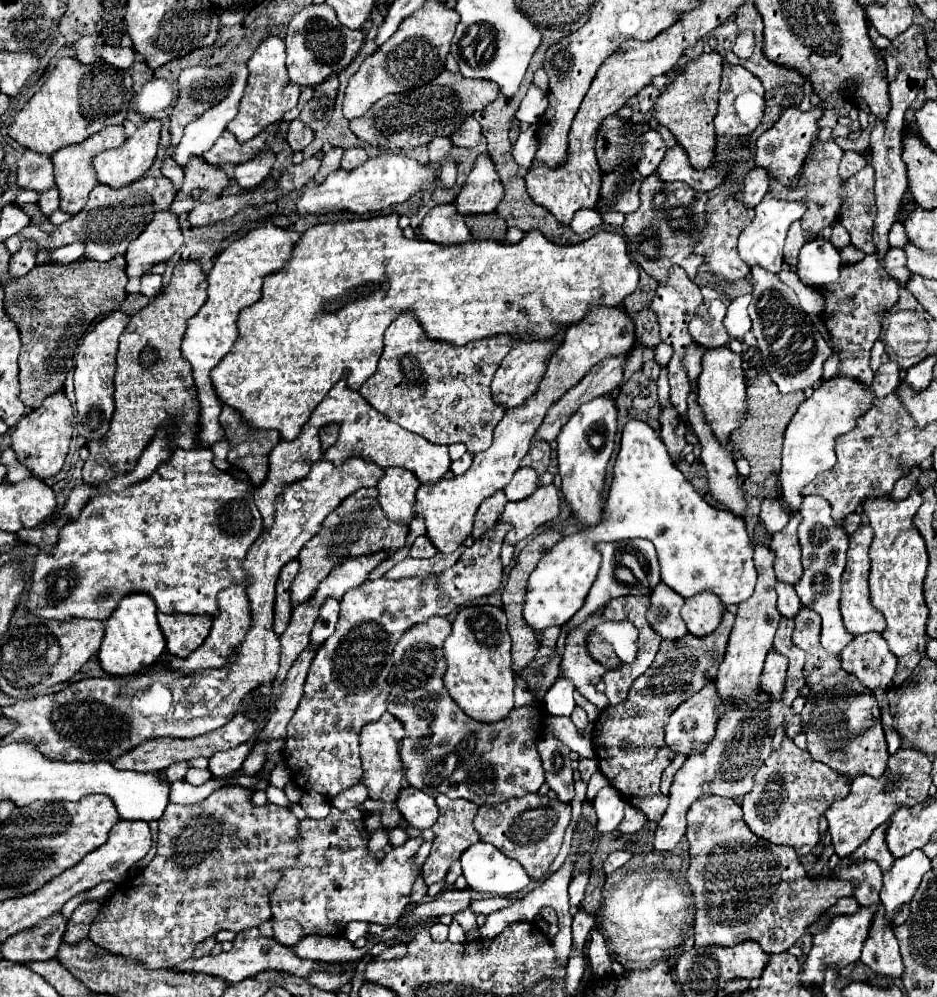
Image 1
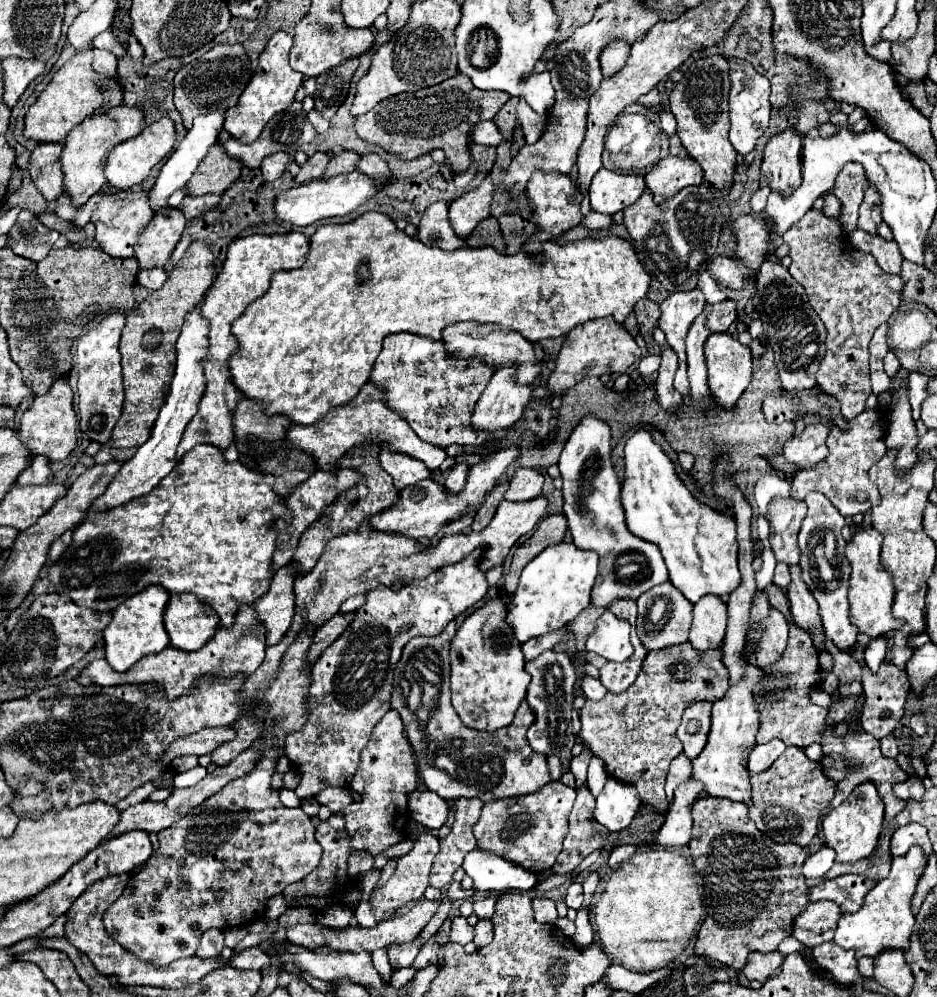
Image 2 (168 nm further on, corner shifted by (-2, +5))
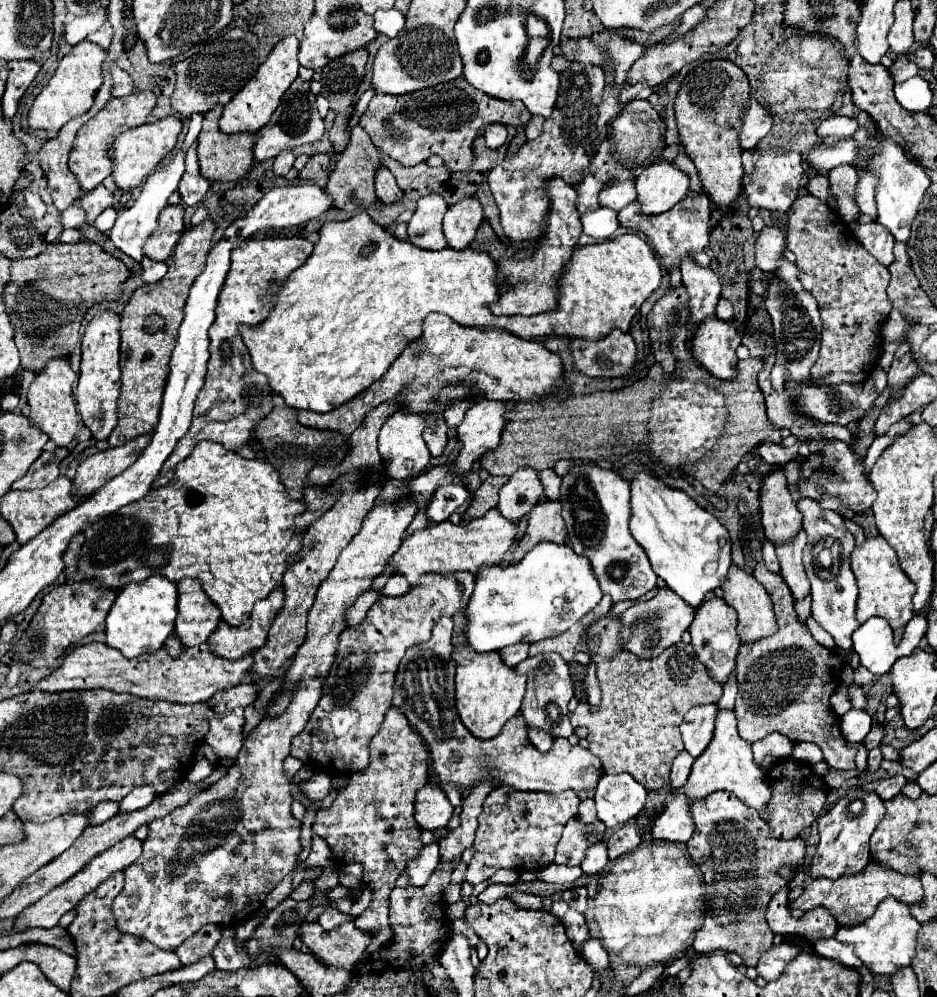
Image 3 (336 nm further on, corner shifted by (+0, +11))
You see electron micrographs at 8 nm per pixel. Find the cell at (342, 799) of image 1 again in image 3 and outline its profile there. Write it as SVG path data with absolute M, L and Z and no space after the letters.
M316 772L316 774L312 774L312 778L302 780L298 784L298 788L300 788L302 794L306 794L314 802L314 800L324 800L326 798L326 794L330 792L330 784L332 782L330 782L330 776L328 774Z

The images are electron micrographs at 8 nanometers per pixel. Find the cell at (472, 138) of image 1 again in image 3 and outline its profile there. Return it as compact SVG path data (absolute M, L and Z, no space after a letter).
M488 124L484 128L484 138L486 138L486 146L496 150L500 148L504 142L506 142L506 136L508 136L508 130L502 126L502 124Z

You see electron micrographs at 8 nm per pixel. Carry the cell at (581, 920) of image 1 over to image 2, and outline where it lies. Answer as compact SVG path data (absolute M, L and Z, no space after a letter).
M592 872L586 880L584 880L584 906L582 908L590 908L590 904L592 904L592 894L594 894L594 890L596 890L596 886L598 886L598 874L596 872Z

